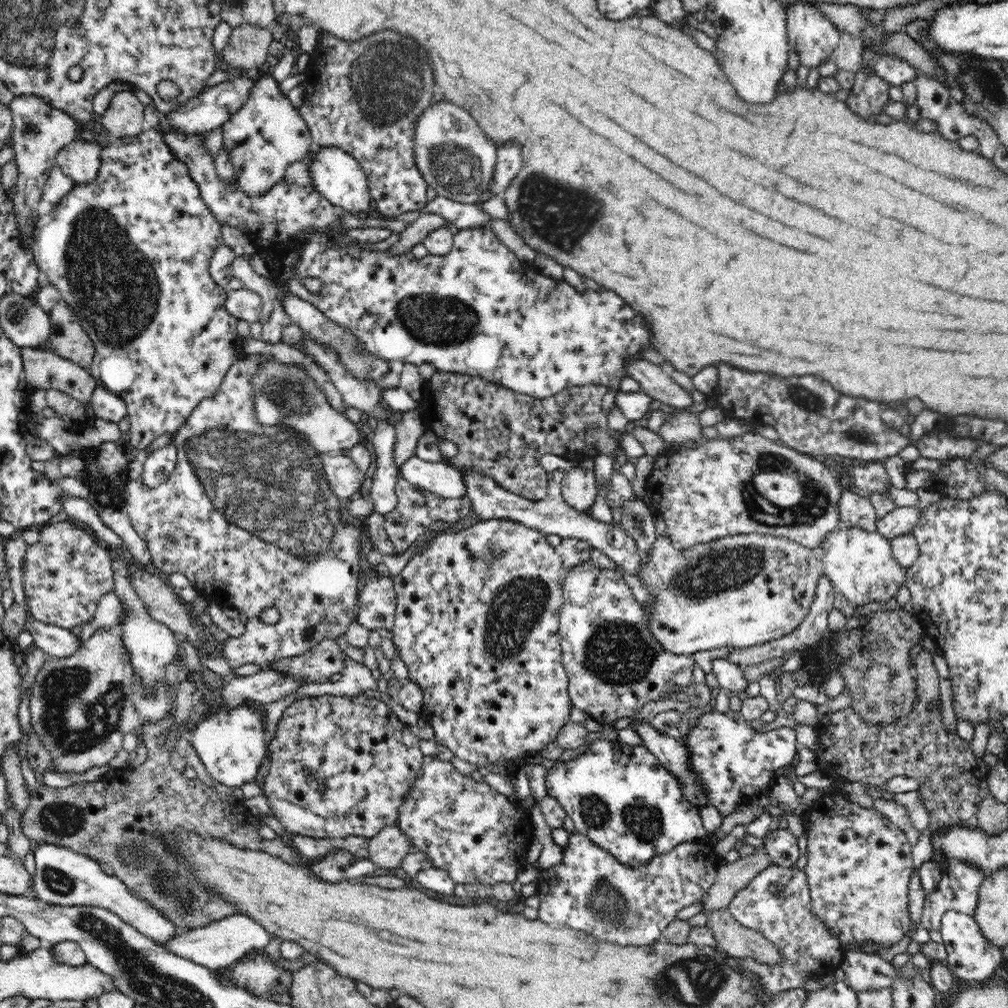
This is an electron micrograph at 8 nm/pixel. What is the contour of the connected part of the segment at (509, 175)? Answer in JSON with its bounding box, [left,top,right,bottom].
[490,141,522,195]

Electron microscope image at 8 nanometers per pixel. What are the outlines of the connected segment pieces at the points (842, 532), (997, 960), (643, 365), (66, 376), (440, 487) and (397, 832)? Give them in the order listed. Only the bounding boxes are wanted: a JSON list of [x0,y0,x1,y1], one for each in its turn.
[[818,526,906,607],[939,910,1004,981],[625,358,694,409],[21,347,98,405],[399,455,467,498],[366,824,411,869]]

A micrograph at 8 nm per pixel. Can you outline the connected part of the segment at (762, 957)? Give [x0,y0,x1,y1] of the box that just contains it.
[706,909,782,964]

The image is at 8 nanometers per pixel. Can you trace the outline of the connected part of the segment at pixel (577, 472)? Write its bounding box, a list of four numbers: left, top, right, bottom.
[561,467,599,513]

